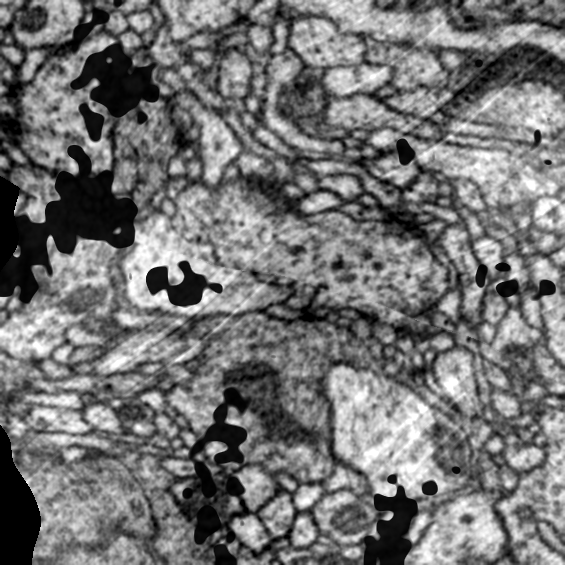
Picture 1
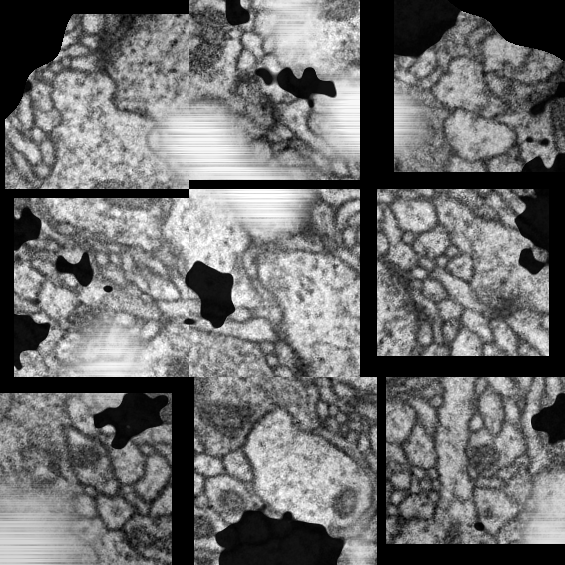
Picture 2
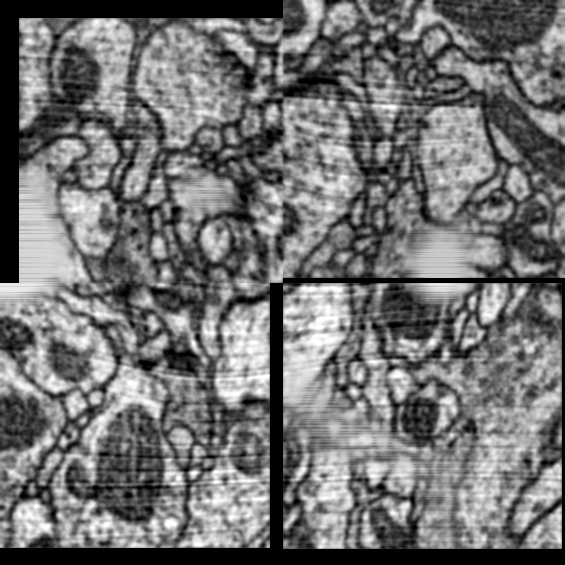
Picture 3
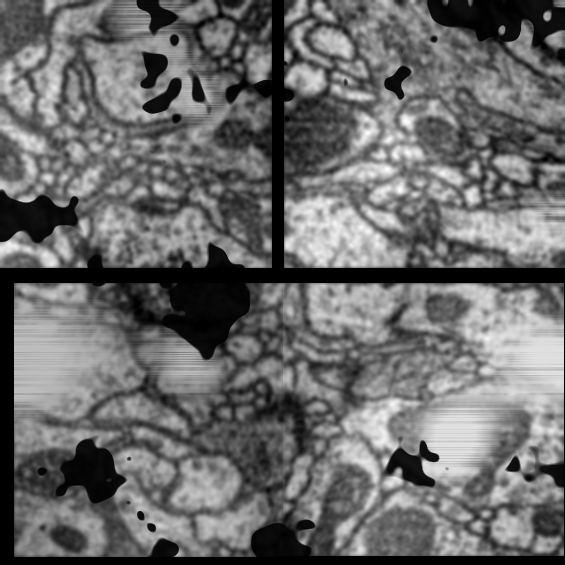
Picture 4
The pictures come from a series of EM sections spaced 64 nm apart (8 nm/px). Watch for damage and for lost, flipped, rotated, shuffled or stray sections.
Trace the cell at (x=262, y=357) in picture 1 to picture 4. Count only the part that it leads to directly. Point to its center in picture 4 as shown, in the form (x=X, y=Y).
(x=261, y=134)

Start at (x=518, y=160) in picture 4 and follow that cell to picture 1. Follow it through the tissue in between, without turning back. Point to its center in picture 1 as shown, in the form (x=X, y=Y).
(x=102, y=417)

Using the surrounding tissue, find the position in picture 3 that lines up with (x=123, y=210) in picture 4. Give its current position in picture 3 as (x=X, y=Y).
(x=357, y=115)

